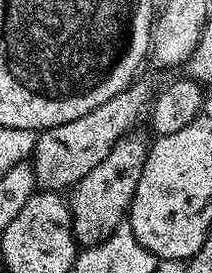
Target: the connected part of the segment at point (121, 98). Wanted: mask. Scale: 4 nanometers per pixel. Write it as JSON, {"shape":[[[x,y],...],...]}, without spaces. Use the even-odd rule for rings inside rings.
{"shape":[[[135,80],[115,98],[103,102],[103,106],[95,106],[95,110],[83,114],[83,118],[44,129],[38,135],[31,155],[38,185],[45,190],[69,190],[87,178],[87,174],[91,174],[91,170],[95,170],[95,166],[99,166],[99,162],[111,154],[115,142],[119,142],[138,125],[139,116],[142,117],[148,111],[152,100],[153,89]]]}

